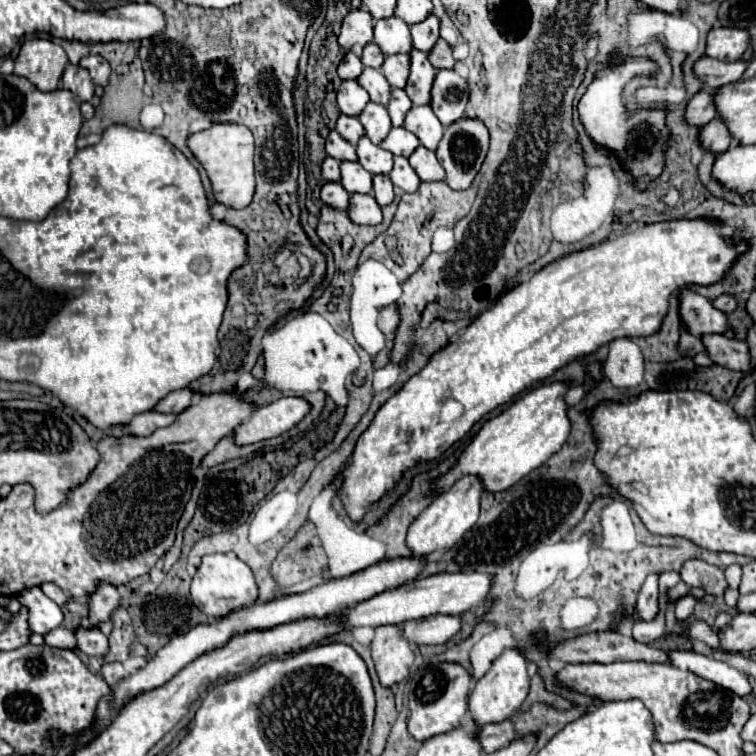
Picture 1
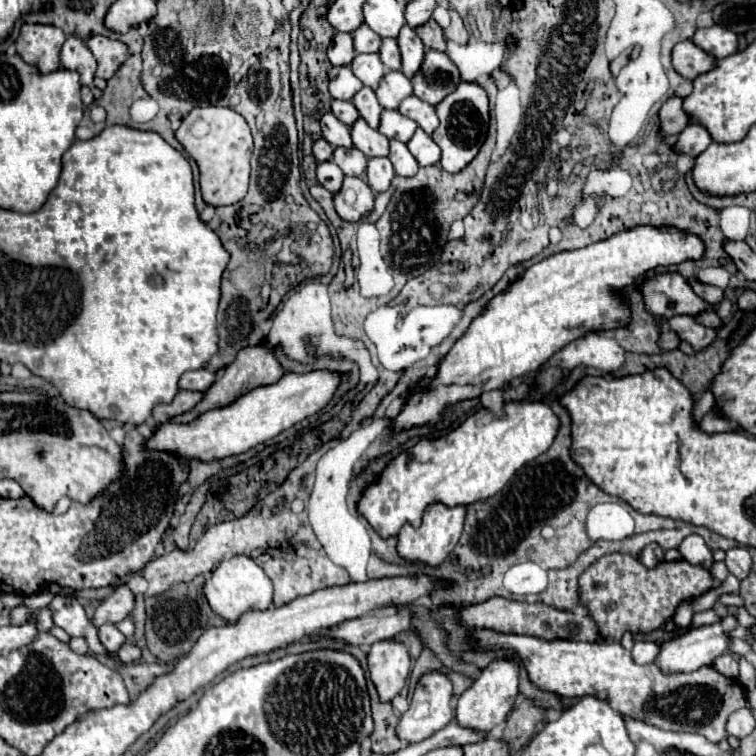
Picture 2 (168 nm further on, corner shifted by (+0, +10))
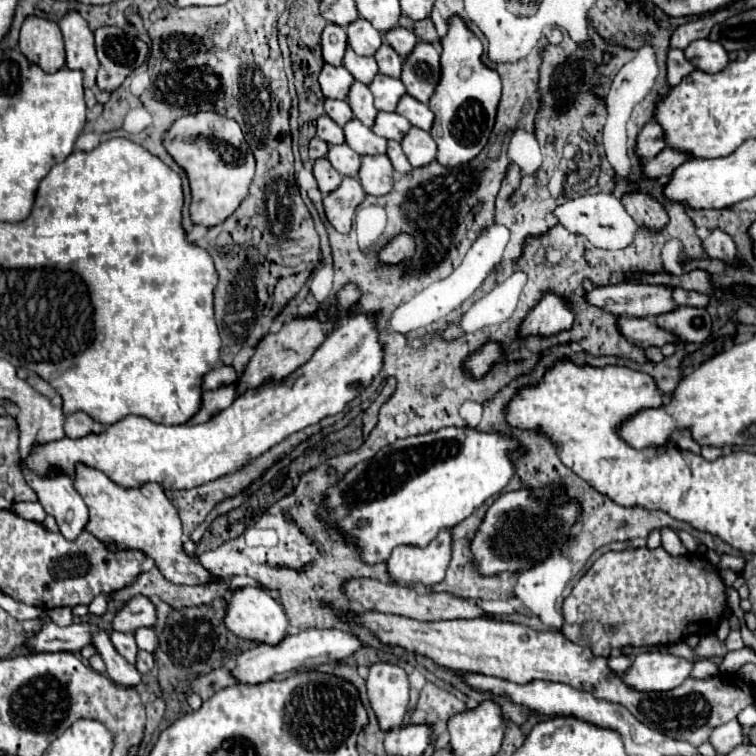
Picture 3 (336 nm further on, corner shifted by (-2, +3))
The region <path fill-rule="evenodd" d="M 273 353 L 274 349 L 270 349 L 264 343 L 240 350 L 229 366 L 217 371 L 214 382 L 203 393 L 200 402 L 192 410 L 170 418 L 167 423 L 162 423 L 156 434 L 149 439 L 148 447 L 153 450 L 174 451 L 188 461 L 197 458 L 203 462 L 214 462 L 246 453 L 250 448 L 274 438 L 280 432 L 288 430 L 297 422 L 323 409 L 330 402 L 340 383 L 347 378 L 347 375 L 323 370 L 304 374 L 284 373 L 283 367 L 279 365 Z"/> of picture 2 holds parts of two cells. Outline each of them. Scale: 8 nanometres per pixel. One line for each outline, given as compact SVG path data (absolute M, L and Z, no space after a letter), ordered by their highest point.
M264 343L240 350L229 366L217 371L214 382L203 393L203 398L201 398L200 402L192 410L170 418L170 422L174 425L190 425L209 410L233 405L233 401L237 401L237 398L241 398L241 396L248 394L251 390L260 388L260 386L275 384L281 376L284 376L284 371L273 353L274 349L270 349Z
M323 370L304 374L284 373L284 376L281 376L275 384L253 389L241 398L237 398L237 401L233 401L233 405L209 410L190 425L174 425L170 421L162 423L160 429L156 430L156 434L153 434L147 445L153 450L174 451L182 458L188 459L188 461L197 458L203 462L214 462L243 452L246 453L250 448L274 438L280 432L288 430L297 422L301 422L304 418L308 418L308 416L312 416L323 409L330 402L340 383L346 378L347 375Z

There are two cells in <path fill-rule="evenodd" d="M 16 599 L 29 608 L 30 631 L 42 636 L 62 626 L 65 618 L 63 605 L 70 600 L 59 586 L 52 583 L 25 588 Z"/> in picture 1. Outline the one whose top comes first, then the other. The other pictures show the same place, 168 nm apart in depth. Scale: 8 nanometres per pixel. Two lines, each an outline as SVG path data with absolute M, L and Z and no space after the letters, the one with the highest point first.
M45 583L41 584L39 588L41 588L41 591L43 592L43 594L45 594L45 596L47 596L47 598L56 602L56 604L63 606L70 600L70 598L67 597L63 590L61 590L61 588L59 588L59 586L56 586L55 584Z
M25 588L16 599L29 608L29 626L32 633L45 636L57 626L62 626L65 618L64 607L47 598L41 588Z

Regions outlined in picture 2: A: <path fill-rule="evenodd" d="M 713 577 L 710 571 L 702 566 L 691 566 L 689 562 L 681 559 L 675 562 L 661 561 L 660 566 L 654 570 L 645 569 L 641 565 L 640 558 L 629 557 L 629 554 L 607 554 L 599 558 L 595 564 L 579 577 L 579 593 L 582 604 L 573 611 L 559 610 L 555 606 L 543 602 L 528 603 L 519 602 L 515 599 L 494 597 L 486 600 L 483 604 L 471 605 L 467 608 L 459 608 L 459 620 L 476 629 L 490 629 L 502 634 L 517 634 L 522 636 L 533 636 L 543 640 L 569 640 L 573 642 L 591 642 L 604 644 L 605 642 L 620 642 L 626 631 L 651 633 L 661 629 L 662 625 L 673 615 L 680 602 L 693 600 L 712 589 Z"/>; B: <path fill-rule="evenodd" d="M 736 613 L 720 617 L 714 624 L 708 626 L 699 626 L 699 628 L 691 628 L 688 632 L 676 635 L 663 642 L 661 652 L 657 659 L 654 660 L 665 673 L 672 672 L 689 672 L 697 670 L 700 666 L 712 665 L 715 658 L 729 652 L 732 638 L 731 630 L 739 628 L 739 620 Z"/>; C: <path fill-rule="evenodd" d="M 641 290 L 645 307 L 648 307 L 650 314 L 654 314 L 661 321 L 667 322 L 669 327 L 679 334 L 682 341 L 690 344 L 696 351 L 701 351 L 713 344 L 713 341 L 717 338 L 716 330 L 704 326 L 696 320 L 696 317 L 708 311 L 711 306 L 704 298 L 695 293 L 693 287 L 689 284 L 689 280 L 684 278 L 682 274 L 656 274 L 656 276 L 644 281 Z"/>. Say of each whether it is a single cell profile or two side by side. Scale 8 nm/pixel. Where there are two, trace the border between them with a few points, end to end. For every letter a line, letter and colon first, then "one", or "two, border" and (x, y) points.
A: two, border (585, 606), (596, 623), (600, 635), (606, 641)
B: one
C: two, border (695, 317), (688, 314), (679, 314), (670, 317), (666, 321)

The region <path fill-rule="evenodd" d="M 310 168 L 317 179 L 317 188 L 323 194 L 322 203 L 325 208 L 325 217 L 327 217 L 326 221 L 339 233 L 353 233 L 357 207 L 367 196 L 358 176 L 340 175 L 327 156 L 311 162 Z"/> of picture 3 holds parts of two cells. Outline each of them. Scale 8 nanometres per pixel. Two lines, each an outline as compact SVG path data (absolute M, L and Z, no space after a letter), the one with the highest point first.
M320 157L314 162L310 163L310 168L317 179L317 185L319 192L324 195L331 193L332 190L339 187L340 182L343 180L343 176L338 173L331 162L326 157Z
M343 176L339 187L323 196L326 221L339 233L353 233L357 207L363 203L366 196L358 176Z

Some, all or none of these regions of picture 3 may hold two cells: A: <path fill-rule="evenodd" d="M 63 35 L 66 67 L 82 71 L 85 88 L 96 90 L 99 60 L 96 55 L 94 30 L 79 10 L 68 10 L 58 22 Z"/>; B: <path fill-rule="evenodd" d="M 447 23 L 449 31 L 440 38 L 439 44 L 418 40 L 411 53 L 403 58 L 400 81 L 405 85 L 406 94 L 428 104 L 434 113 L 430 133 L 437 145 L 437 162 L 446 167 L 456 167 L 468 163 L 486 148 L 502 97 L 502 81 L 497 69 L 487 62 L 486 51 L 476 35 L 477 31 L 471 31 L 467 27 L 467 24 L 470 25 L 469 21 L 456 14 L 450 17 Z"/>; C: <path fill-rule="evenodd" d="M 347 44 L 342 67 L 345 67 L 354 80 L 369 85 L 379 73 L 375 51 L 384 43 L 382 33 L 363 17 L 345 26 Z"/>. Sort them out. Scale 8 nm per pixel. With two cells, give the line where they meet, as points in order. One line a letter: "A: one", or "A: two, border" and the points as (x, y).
A: one
B: two, border (439, 44), (440, 77), (432, 90), (428, 103)
C: two, border (348, 47), (350, 46), (358, 54), (373, 56)

